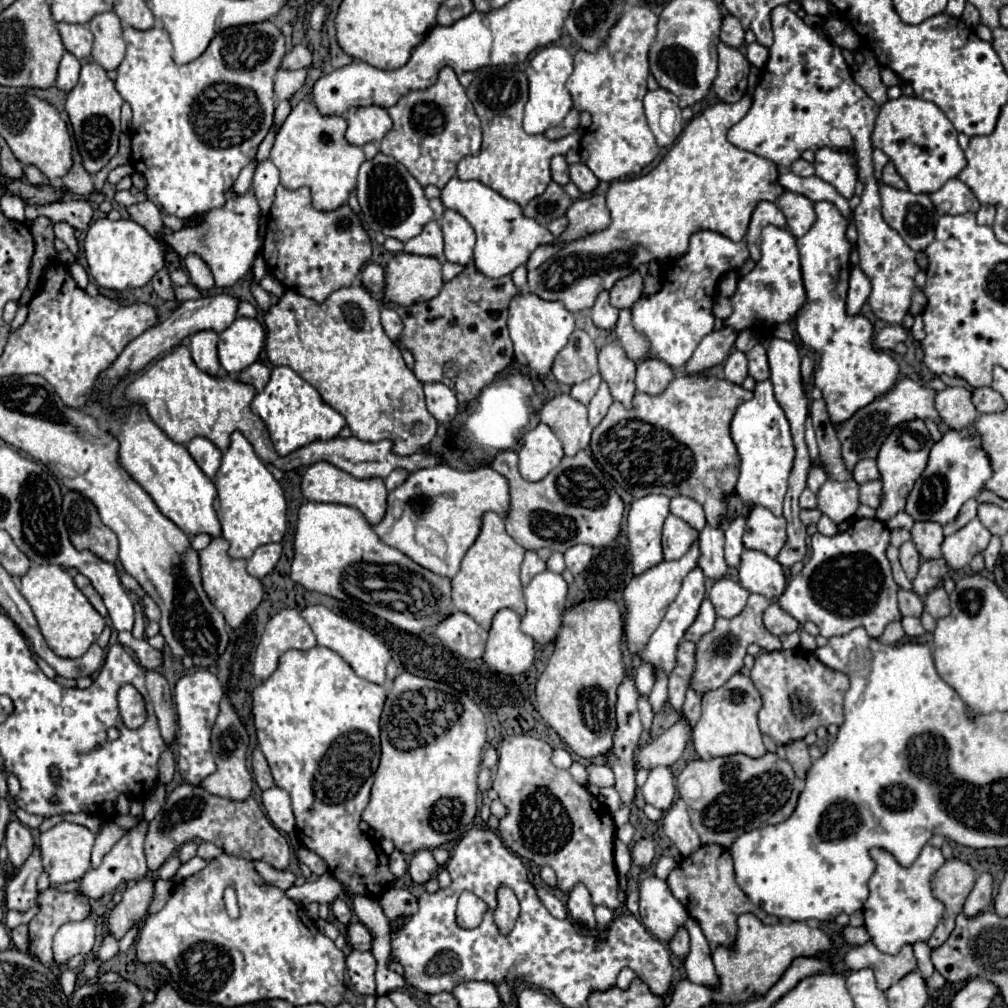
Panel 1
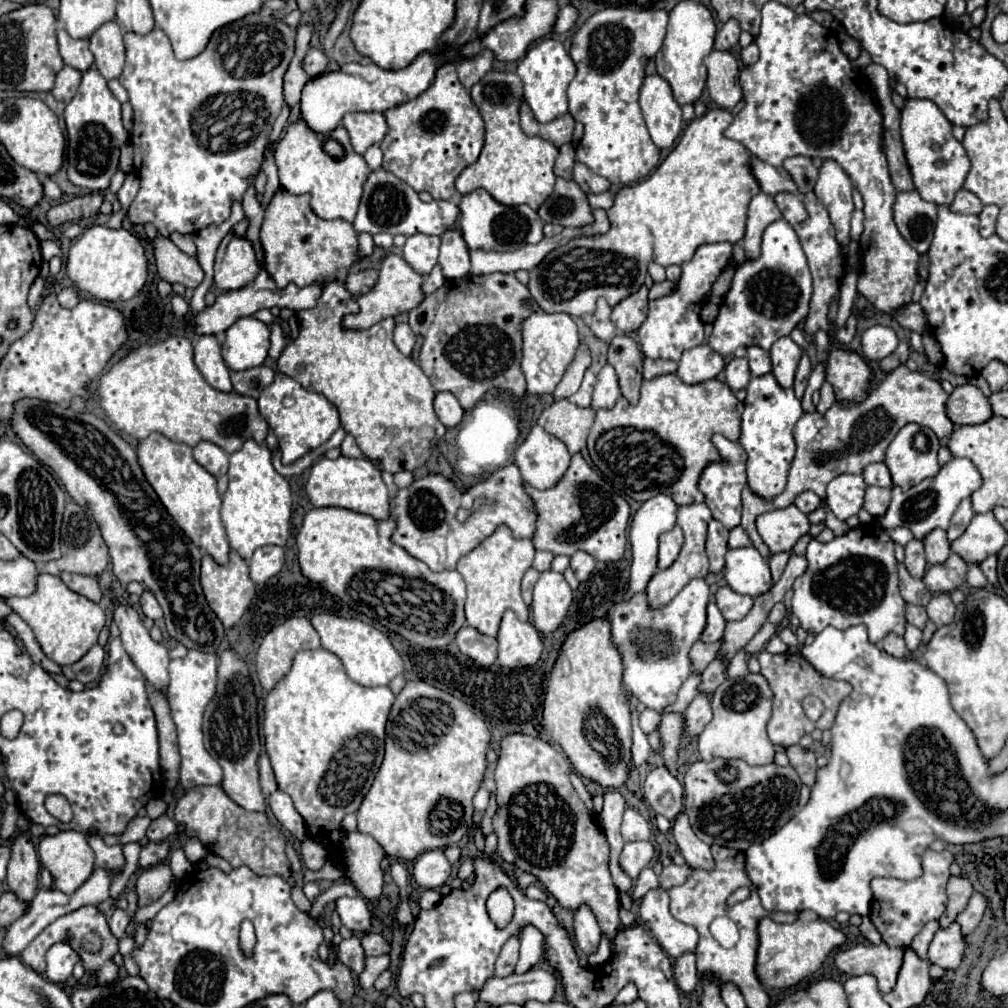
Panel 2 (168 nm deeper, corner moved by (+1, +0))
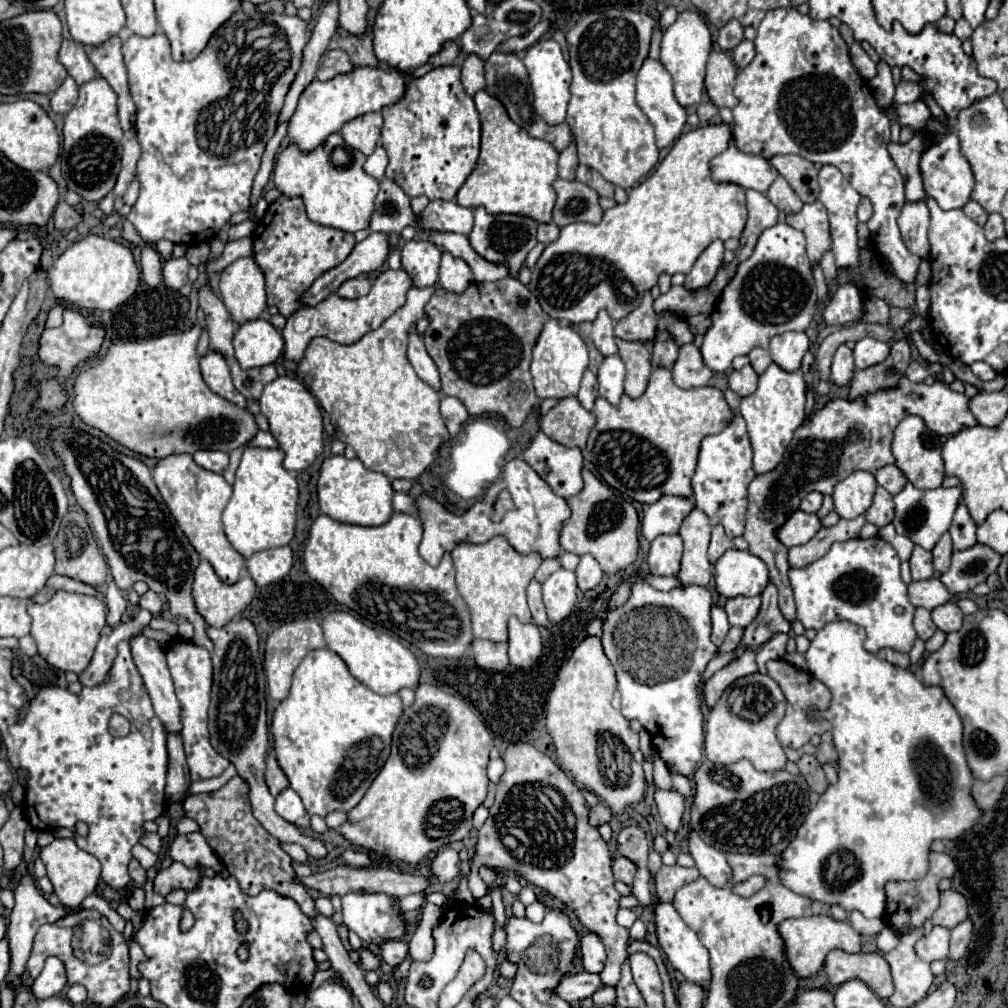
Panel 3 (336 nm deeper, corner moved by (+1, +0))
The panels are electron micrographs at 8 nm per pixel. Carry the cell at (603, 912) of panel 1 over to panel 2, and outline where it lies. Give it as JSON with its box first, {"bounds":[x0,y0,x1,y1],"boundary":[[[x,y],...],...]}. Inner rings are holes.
{"bounds":[589,936,611,966],"boundary":[[[603,936],[601,944],[599,944],[599,952],[595,952],[595,956],[589,956],[589,960],[591,960],[591,966],[603,966],[609,958],[611,958],[609,940],[607,940],[607,936]]]}

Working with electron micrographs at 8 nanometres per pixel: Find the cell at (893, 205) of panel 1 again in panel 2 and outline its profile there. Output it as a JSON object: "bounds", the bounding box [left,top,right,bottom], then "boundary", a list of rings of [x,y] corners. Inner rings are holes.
{"bounds":[893,192,937,254],"boundary":[[[899,192],[893,214],[895,224],[907,244],[919,254],[927,254],[933,240],[937,204],[923,200],[917,192]]]}

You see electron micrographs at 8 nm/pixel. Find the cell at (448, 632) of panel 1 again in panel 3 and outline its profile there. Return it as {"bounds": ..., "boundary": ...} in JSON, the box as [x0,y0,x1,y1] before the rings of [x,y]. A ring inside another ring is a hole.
{"bounds":[471,638,509,670],"boundary":[[[477,638],[471,642],[471,654],[477,666],[485,670],[503,670],[509,664],[505,642],[491,642]]]}

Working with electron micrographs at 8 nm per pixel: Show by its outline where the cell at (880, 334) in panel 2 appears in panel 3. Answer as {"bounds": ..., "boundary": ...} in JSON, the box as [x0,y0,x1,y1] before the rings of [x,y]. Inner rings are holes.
{"bounds":[853,336,891,370],"boundary":[[[865,336],[861,338],[855,348],[853,348],[853,356],[855,356],[855,366],[857,370],[863,370],[863,368],[869,368],[869,366],[875,366],[879,362],[883,362],[891,352],[891,344],[889,342],[883,342],[883,340],[877,340],[873,336]]]}

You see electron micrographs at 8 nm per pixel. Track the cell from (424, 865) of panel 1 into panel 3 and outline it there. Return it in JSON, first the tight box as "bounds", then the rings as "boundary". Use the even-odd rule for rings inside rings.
{"bounds":[431,848,459,884],"boundary":[[[453,848],[437,852],[437,856],[431,860],[431,876],[441,884],[451,882],[455,876],[459,876],[459,856]]]}

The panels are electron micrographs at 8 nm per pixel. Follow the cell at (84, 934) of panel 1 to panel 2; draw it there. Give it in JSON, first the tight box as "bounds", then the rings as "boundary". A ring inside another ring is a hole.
{"bounds":[45,942,79,984],"boundary":[[[59,942],[49,948],[45,960],[47,960],[47,972],[45,972],[47,980],[63,984],[65,980],[71,978],[73,966],[79,962],[79,956],[75,954],[69,942]]]}

